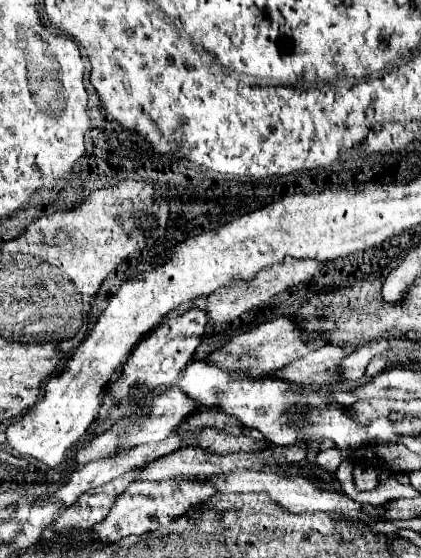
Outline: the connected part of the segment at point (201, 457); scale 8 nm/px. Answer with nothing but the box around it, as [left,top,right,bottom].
[140,447,240,481]

